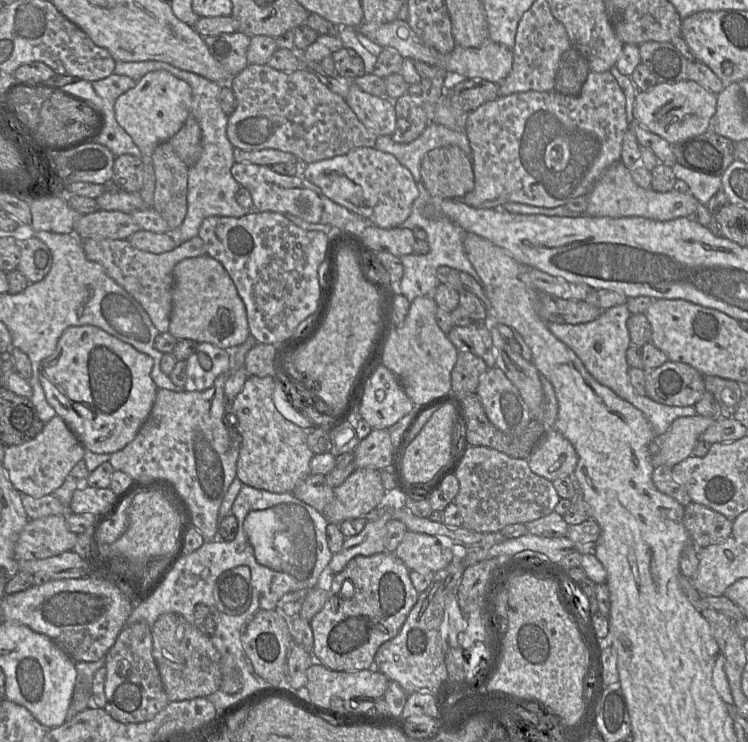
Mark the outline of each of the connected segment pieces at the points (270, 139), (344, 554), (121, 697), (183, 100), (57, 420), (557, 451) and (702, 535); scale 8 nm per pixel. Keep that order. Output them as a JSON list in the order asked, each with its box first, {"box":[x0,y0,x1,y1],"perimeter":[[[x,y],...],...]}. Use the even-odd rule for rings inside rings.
[{"box":[227,64,378,166],"perimeter":[[[248,64],[243,71],[231,78],[228,85],[237,101],[237,107],[228,116],[227,123],[227,137],[235,148],[245,151],[281,150],[295,155],[303,166],[344,155],[354,148],[375,146],[378,136],[367,130],[344,98],[333,93],[310,70],[283,72],[268,64]]]},{"box":[328,499,392,573],"perimeter":[[[388,499],[366,517],[364,529],[357,535],[345,538],[342,549],[333,554],[328,565],[328,573],[342,571],[356,556],[372,556],[385,552],[386,524],[392,519],[392,508]]]},{"box":[104,622,169,723],"perimeter":[[[137,622],[120,631],[105,655],[104,710],[116,721],[141,723],[151,720],[169,703],[152,655],[152,644],[151,627],[145,622]]]},{"box":[115,70,191,207],"perimeter":[[[163,70],[147,73],[135,87],[120,95],[115,102],[116,121],[131,136],[141,152],[144,184],[139,195],[149,207],[153,206],[155,191],[153,152],[159,144],[168,142],[182,128],[190,115],[191,102],[190,85]]]},{"box":[4,416,86,498],"perimeter":[[[58,416],[53,417],[44,425],[42,432],[33,440],[17,446],[9,446],[4,452],[4,468],[10,482],[16,490],[33,498],[39,498],[53,494],[70,475],[73,467],[83,460],[86,449],[80,443],[76,435],[70,430],[65,421]]]},{"box":[527,429,578,482],"perimeter":[[[547,429],[527,462],[534,474],[552,482],[573,475],[578,455],[571,442],[555,429]]]},{"box":[684,501,732,549],"perimeter":[[[692,501],[684,508],[684,525],[690,541],[698,549],[718,544],[731,537],[732,533],[732,520]]]}]

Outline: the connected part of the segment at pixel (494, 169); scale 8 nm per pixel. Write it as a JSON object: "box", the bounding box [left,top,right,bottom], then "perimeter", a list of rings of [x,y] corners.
{"box":[453,71,628,209],"perimeter":[[[590,71],[584,85],[582,86],[580,93],[576,96],[566,96],[555,90],[544,91],[544,92],[527,91],[527,92],[513,93],[505,97],[499,97],[493,101],[486,102],[481,106],[479,106],[477,109],[468,113],[468,117],[466,120],[465,129],[464,129],[464,132],[469,140],[471,152],[472,152],[470,158],[472,161],[474,180],[475,180],[474,188],[470,192],[468,192],[466,195],[464,195],[461,199],[453,199],[453,200],[461,200],[463,203],[467,204],[468,206],[471,206],[477,209],[501,208],[502,205],[508,202],[521,203],[521,204],[526,204],[526,205],[531,205],[536,207],[546,207],[546,208],[554,208],[554,207],[565,205],[567,202],[569,202],[570,200],[576,197],[579,197],[581,195],[587,195],[589,191],[593,188],[593,186],[596,184],[596,182],[599,180],[603,172],[613,163],[620,161],[622,141],[627,130],[628,130],[628,122],[626,117],[626,100],[618,83],[616,82],[615,78],[611,75],[609,71],[602,72],[602,73],[596,73],[596,72]]]}

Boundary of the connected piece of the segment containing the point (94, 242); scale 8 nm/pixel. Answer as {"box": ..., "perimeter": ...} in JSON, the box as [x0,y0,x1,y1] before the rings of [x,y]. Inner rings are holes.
{"box":[81,235,207,333],"perimeter":[[[199,235],[177,245],[171,251],[160,254],[136,249],[126,239],[87,238],[81,243],[86,258],[101,265],[110,278],[139,302],[160,333],[168,332],[169,328],[175,265],[185,258],[207,254],[206,246]]]}

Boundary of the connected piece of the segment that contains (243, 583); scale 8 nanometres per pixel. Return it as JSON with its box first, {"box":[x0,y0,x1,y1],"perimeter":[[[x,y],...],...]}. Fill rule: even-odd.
{"box":[213,566,252,615],"perimeter":[[[239,566],[223,572],[215,583],[213,596],[218,612],[239,615],[246,611],[252,599],[249,567]]]}

